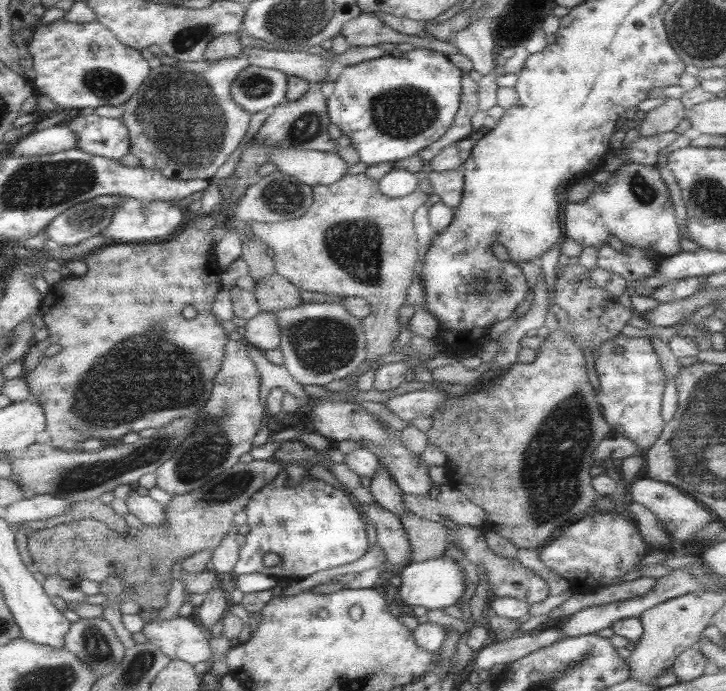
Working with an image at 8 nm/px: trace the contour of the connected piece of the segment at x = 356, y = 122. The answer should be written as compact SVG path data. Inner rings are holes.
M415 48L400 57L386 54L347 66L336 80L332 96L326 101L327 113L330 122L336 124L352 140L350 146L357 150L362 164L376 166L404 160L436 142L455 121L462 95L462 74L463 70L450 62L446 55L431 49Z

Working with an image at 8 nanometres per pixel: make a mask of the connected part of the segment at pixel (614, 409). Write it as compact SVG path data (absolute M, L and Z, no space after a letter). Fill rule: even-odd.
M619 333L601 345L594 359L604 420L615 434L628 438L640 452L646 452L656 443L665 426L661 418L661 402L667 383L651 338L630 338ZM618 346L624 348L621 354L616 353Z

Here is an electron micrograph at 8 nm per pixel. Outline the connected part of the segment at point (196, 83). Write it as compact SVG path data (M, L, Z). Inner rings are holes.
M245 52L214 62L200 60L177 65L152 65L148 79L120 106L123 108L122 122L129 132L129 153L141 160L139 166L158 170L170 180L213 179L218 168L239 148L248 130L251 113L234 101L230 94L232 82L248 66Z

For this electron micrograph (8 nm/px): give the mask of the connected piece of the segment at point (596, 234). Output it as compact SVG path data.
M630 163L629 165L622 165L616 174L612 175L612 177L610 177L605 183L600 183L599 189L596 189L596 192L590 195L589 199L586 199L586 201L580 203L568 202L566 209L564 210L564 234L566 234L566 237L579 242L583 247L597 246L600 248L600 246L608 244L606 239L608 239L609 235L611 234L615 238L618 238L618 240L621 240L624 245L639 249L650 249L659 257L664 259L681 252L679 246L681 235L679 233L679 225L676 223L676 213L671 202L666 183L664 183L662 177L660 177L660 173L656 167L644 166L643 164Z

